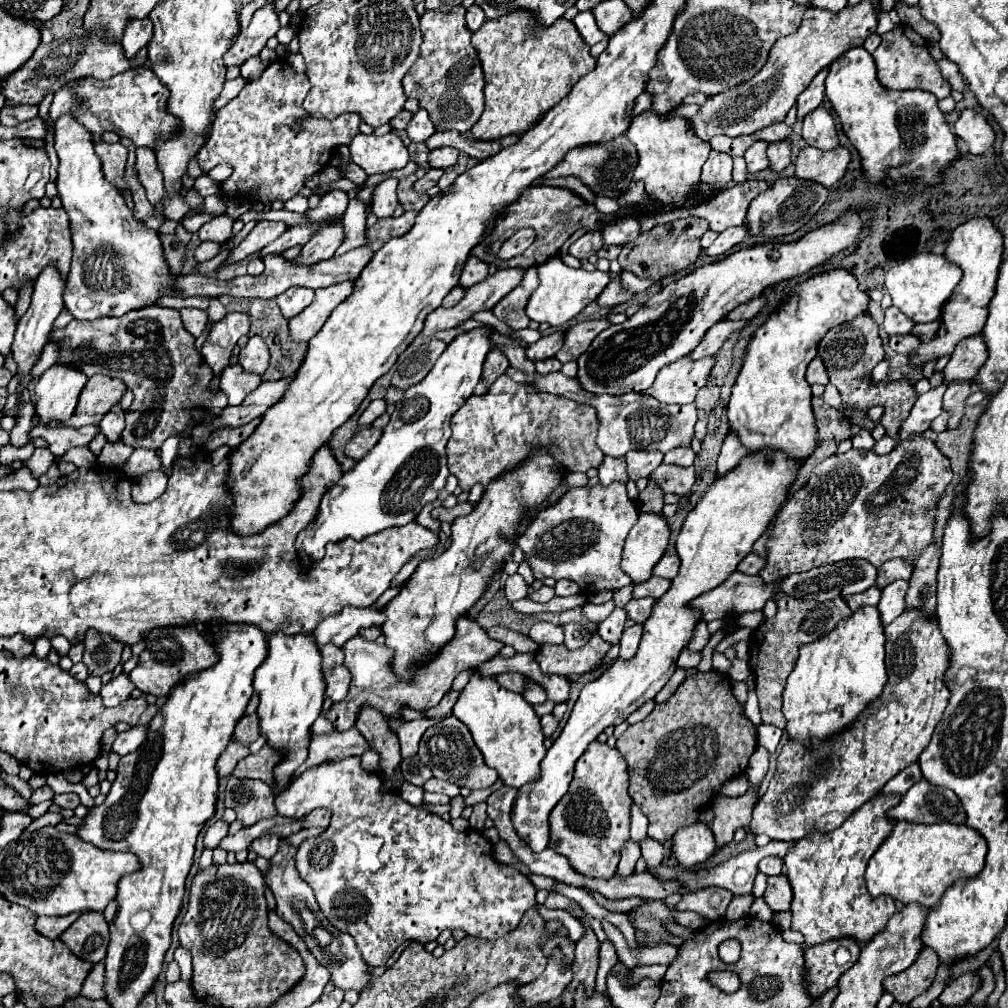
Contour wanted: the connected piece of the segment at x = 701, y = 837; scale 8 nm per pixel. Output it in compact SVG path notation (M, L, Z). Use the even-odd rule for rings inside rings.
M693 823L673 837L673 855L685 869L701 865L715 851L715 837L705 823Z

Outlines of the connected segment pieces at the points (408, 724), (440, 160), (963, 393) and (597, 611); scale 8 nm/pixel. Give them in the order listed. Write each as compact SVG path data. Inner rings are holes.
M423 717L423 719L417 719L417 721L405 721L405 719L391 721L391 727L397 731L397 737L399 737L403 759L417 753L421 735L425 733L427 727L435 725L437 721L441 721L441 719L427 719L427 717Z
M439 147L439 149L433 149L429 153L429 167L437 167L437 169L449 169L455 165L457 161L457 155L459 151L453 149L453 147Z
M951 383L943 395L943 409L951 411L953 417L947 421L947 431L957 429L965 411L965 399L971 395L971 383Z
M607 601L607 603L603 603L603 605L593 605L593 603L587 603L585 605L585 615L587 615L587 619L589 621L595 621L595 623L601 623L611 611L615 609L615 603L613 601Z

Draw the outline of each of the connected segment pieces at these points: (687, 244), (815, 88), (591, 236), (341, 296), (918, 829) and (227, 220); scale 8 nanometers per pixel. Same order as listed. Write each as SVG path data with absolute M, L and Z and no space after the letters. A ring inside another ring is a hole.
M687 217L667 225L657 225L649 233L639 235L639 239L635 239L633 243L623 245L619 253L619 263L623 271L633 271L639 277L653 277L653 279L669 277L681 269L691 267L697 261L701 253L699 241L707 229L709 229L709 223L699 217Z
M823 69L815 75L815 79L811 81L811 85L799 95L797 99L797 121L803 121L803 117L813 111L815 107L819 107L823 103L825 97L825 77L827 77L829 69Z
M589 231L583 237L579 237L575 243L571 243L567 253L577 257L577 259L587 259L587 257L595 255L597 249L601 249L601 247L603 247L601 231Z
M345 281L315 291L313 303L307 309L303 309L295 319L289 321L291 339L309 341L313 335L317 335L327 317L331 315L331 311L353 293L353 285L355 281Z
M895 823L891 835L869 859L865 881L871 897L887 895L905 905L919 903L923 907L937 907L941 895L951 883L963 877L975 877L985 867L987 841L965 824Z
M219 215L213 221L205 223L199 229L199 237L201 241L217 241L217 243L225 243L233 237L233 219L227 215Z

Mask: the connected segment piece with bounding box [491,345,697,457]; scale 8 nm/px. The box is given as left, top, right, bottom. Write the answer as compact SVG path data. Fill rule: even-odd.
M493 345L491 349L503 349L503 355L507 357L509 365L519 367L521 371L527 371L535 379L535 387L541 391L549 391L555 395L569 397L579 403L589 403L597 409L597 419L599 419L599 433L597 433L597 447L609 455L609 457L623 457L631 449L643 449L643 451L661 451L667 453L675 447L689 447L691 437L693 437L693 427L697 421L697 411L695 403L691 405L663 405L647 395L639 393L625 393L625 395L595 395L585 391L577 379L565 377L561 371L551 373L541 377L535 369L535 365L525 359L525 349L519 345ZM621 441L631 441L631 443L621 443Z

